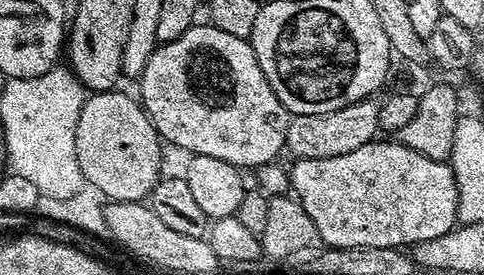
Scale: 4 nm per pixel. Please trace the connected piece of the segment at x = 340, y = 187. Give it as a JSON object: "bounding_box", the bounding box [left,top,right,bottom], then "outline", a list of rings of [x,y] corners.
{"bounding_box":[289,141,459,249],"outline":[[[371,141],[343,156],[323,160],[294,159],[294,168],[289,168],[290,191],[298,203],[304,205],[304,213],[312,217],[316,229],[320,229],[320,237],[327,248],[402,249],[420,241],[432,241],[432,237],[444,237],[444,233],[453,231],[459,222],[457,179],[449,162],[424,157],[424,153],[405,147],[401,141],[378,142]]]}

